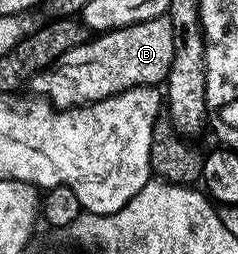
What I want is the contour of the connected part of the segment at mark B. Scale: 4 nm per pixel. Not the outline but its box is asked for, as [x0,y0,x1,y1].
[28,17,172,110]

